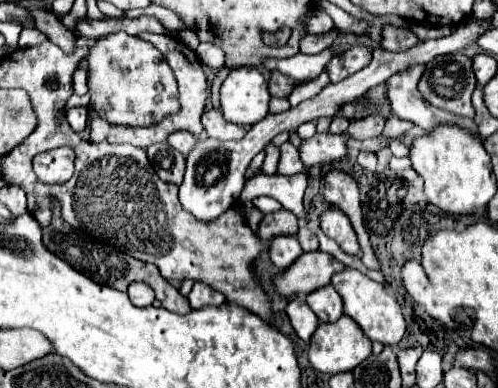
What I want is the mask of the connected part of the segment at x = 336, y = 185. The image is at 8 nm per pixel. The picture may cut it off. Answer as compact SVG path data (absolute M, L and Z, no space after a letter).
M333 170L323 178L323 198L331 206L337 206L339 210L343 210L347 214L347 218L351 220L351 224L353 224L353 228L357 232L359 244L361 244L361 252L363 252L361 262L369 270L379 270L379 262L377 262L377 258L373 254L373 248L371 248L371 242L369 242L369 234L367 234L365 226L363 226L357 182L351 176Z

